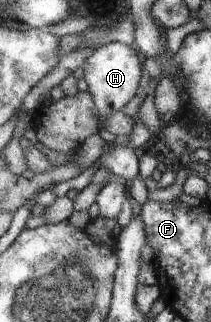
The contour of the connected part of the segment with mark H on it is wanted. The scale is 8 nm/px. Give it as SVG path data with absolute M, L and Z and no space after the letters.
M114 42L99 46L98 49L85 61L85 81L87 91L92 94L96 109L100 110L103 118L110 117L117 111L122 111L123 107L131 101L131 97L139 89L139 79L141 79L141 61L137 57L139 53L123 43Z

